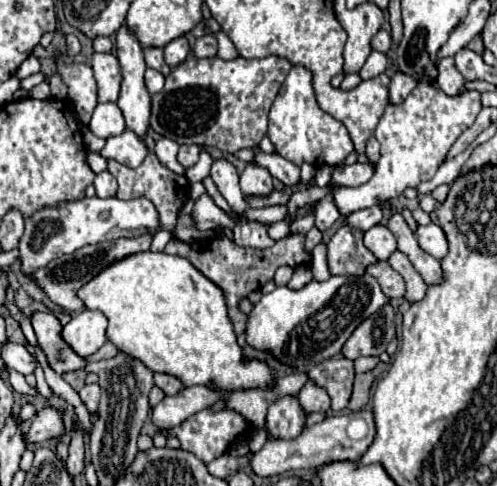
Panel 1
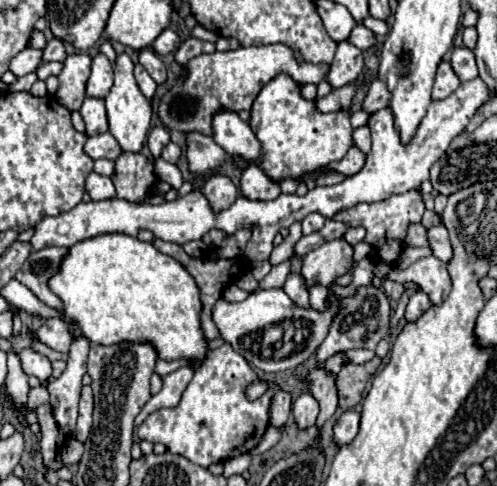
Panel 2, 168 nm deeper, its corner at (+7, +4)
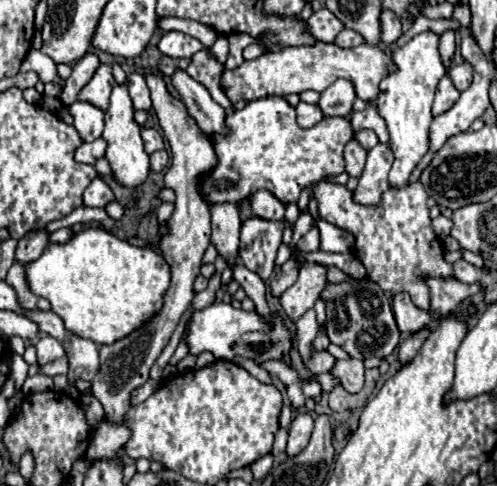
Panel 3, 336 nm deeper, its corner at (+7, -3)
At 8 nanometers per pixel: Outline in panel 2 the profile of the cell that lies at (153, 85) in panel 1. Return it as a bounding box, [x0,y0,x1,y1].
[134,64,156,100]

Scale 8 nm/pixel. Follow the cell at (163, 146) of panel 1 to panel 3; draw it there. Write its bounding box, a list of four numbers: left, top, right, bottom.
[142,127,164,155]

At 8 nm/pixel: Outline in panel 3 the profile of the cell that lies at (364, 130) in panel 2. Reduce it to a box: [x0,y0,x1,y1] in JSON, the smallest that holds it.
[354,129,378,151]

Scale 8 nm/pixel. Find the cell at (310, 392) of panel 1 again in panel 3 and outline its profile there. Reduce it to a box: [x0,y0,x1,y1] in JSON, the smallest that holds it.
[286,411,314,457]

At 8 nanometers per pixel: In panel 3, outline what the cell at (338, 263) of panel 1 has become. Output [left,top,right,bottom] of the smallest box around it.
[280,263,328,319]

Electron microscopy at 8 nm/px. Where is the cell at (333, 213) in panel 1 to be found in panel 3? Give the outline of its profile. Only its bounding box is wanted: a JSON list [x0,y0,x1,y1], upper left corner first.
[298,225,320,251]

